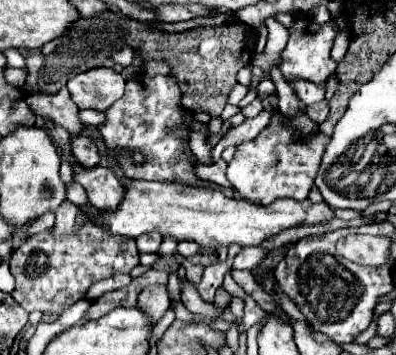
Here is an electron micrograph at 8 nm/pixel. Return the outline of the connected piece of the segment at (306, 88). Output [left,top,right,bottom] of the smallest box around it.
[291,80,325,104]

